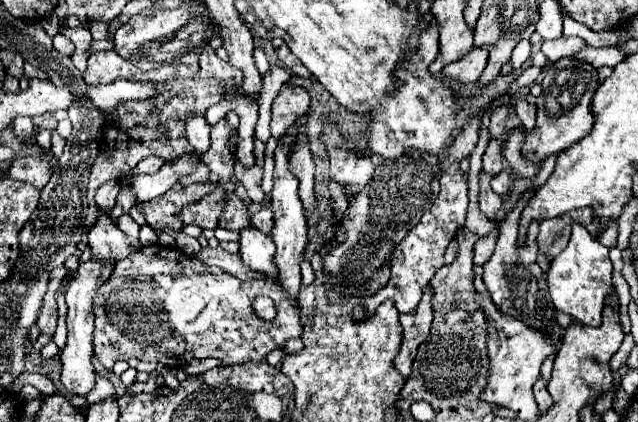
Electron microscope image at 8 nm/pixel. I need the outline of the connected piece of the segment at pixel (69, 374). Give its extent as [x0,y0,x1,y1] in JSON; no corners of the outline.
[60,259,114,395]

